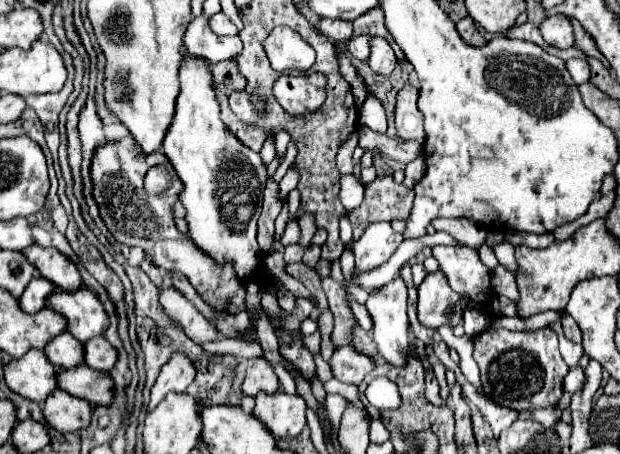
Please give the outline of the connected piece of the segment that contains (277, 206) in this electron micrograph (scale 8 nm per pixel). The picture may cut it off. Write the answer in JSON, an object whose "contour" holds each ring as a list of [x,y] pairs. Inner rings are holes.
{"contour":[[[273,176],[267,178],[265,186],[265,198],[263,198],[263,212],[259,216],[259,246],[261,248],[271,248],[273,246],[273,222],[281,212],[281,200],[279,200],[279,184],[273,180]]]}

